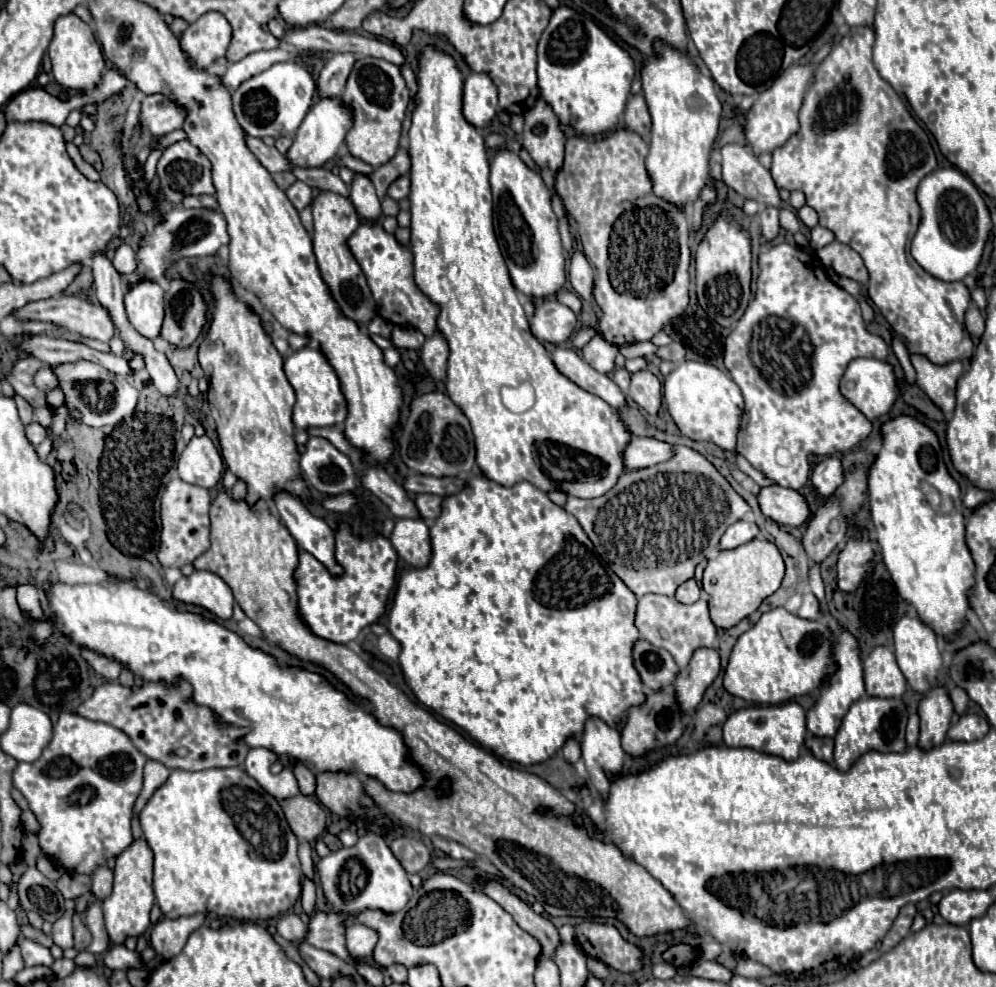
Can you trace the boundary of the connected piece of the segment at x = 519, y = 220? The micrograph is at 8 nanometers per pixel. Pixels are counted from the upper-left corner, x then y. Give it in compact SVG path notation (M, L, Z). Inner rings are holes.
M499 150L491 160L493 226L495 236L509 268L511 280L525 296L549 296L565 284L565 256L557 232L557 218L551 208L553 190L549 190L517 152Z

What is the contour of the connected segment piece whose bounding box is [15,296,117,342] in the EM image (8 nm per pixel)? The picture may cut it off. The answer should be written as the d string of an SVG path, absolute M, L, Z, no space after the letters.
M55 296L49 300L39 300L39 302L31 302L27 306L23 306L21 310L15 312L17 320L41 320L41 322L53 322L69 332L81 334L85 338L95 338L101 342L109 342L113 336L117 336L115 324L111 322L111 316L107 314L107 310L103 310L103 306L95 306L83 298L77 296Z

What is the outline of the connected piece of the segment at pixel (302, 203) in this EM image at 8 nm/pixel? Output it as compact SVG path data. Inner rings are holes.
M293 182L287 190L285 190L285 194L287 194L287 198L291 200L291 204L297 208L297 212L301 212L311 200L313 200L313 196L311 196L311 188L305 184L305 182Z

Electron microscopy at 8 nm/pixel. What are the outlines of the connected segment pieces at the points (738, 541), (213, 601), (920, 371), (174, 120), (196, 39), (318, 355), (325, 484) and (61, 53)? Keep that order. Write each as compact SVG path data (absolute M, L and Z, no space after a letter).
M739 520L735 524L731 524L725 534L721 536L721 548L729 550L729 548L737 548L753 538L759 536L759 528L755 522L747 522L747 520Z
M195 570L191 576L179 578L173 588L173 598L203 606L221 620L231 618L235 604L233 592L225 580L207 570Z
M911 354L911 364L917 372L917 384L921 390L943 410L953 412L955 408L955 384L963 372L963 364L953 360L949 364L933 364L921 354Z
M155 94L155 96L145 96L141 102L141 112L139 112L139 128L149 130L151 136L159 138L163 134L169 134L177 128L181 128L185 120L183 108L175 106L167 98Z
M207 12L197 22L189 24L189 28L181 36L181 48L195 62L195 68L209 68L217 58L225 56L231 42L231 24L219 12Z
M309 344L301 350L295 350L291 356L285 358L283 370L297 396L293 406L293 422L297 428L323 428L343 424L347 420L347 402L341 392L339 378L319 346Z
M309 438L299 460L305 480L323 494L343 494L357 488L351 460L323 438Z
M65 14L55 22L55 34L49 44L49 58L53 64L53 76L55 80L73 90L91 90L101 80L101 72L105 68L105 60L101 54L101 46L93 36L93 30L89 24L85 24L75 14Z

